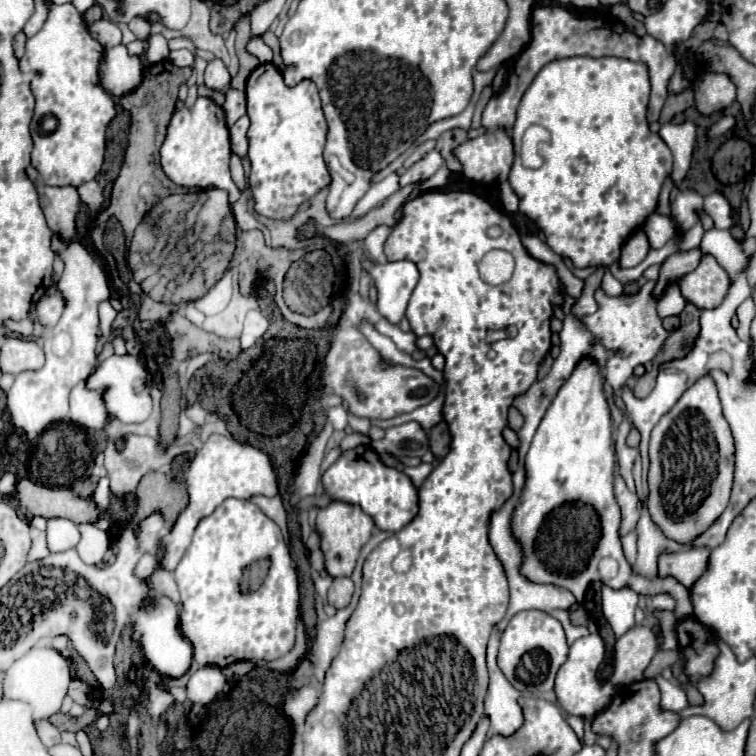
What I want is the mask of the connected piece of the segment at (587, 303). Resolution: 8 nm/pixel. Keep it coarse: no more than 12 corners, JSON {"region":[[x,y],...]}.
{"region":[[585,286],[581,298],[573,306],[577,316],[597,312],[593,298],[595,288]]}

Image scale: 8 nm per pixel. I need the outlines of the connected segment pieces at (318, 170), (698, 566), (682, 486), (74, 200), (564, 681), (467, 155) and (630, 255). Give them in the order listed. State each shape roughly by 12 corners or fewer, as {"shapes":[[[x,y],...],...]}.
{"shapes":[[[247,80],[255,212],[291,218],[331,184],[311,80]],[[707,548],[663,552],[659,578],[691,588],[709,566]],[[703,374],[649,442],[649,512],[691,542],[727,508],[735,446]],[[37,186],[49,228],[71,242],[79,194],[73,186]],[[599,634],[569,646],[555,676],[559,706],[595,716],[613,686],[597,682],[605,646]],[[487,130],[455,156],[475,182],[505,182],[515,160],[511,136]],[[635,232],[621,248],[621,266],[635,266],[649,252],[647,236]]]}

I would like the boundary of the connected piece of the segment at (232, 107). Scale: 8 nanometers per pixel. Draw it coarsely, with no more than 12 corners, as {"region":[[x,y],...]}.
{"region":[[234,90],[234,99],[227,99],[225,110],[227,126],[235,124],[246,114],[241,107],[244,93]]}

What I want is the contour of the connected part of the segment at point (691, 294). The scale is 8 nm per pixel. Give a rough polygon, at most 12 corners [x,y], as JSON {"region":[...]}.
{"region":[[713,256],[679,284],[697,308],[717,308],[729,276]]}

